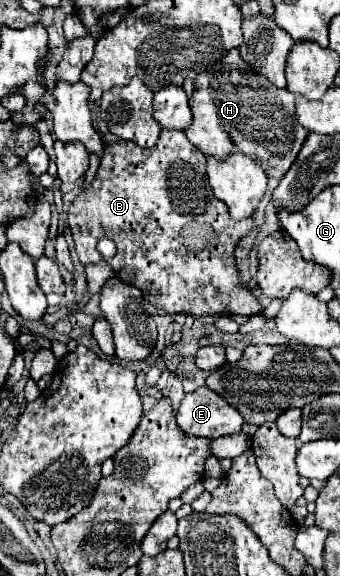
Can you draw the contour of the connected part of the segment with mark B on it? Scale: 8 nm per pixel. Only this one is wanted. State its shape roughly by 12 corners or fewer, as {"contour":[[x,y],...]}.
{"contour":[[181,131],[105,147],[69,209],[79,261],[167,313],[261,313]]}

